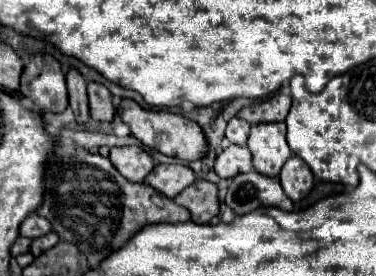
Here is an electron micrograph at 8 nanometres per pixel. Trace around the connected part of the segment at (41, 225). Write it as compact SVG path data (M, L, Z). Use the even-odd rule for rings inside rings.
M35 212L31 216L27 216L21 226L19 226L19 234L21 236L27 236L27 238L39 238L39 236L45 236L51 232L51 224L49 220L37 216Z

